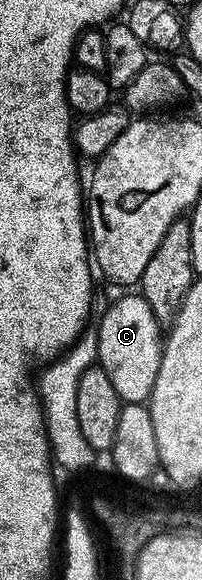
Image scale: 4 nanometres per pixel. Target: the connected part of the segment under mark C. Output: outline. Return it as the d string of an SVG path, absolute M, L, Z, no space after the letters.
M123 293L116 303L107 307L107 312L99 319L99 359L98 366L109 377L113 389L123 403L146 404L151 398L151 390L159 372L155 359L155 347L161 342L161 323L138 293Z

